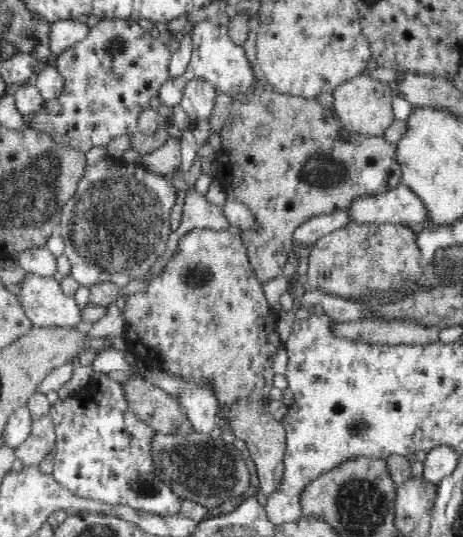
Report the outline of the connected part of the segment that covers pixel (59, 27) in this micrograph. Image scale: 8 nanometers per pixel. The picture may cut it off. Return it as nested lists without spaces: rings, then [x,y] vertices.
[[[63,20],[51,24],[49,28],[49,51],[53,57],[63,55],[71,46],[77,44],[87,36],[87,24],[75,20]]]

